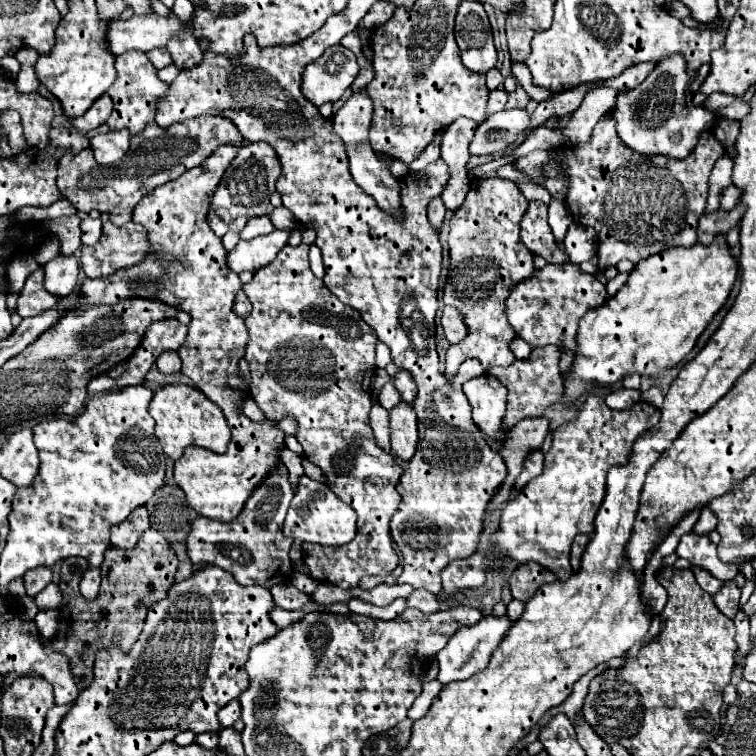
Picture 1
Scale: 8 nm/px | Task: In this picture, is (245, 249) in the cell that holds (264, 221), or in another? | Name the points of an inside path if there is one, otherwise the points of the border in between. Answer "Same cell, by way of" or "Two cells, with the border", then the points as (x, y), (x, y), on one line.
Two cells, with the border (241, 239), (252, 239), (256, 236), (263, 236), (269, 234), (271, 231), (274, 231), (275, 229)

